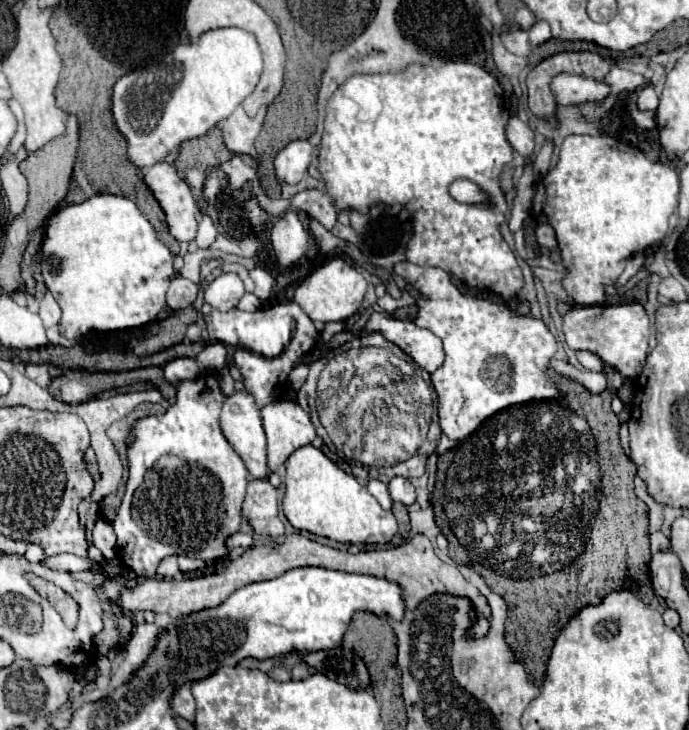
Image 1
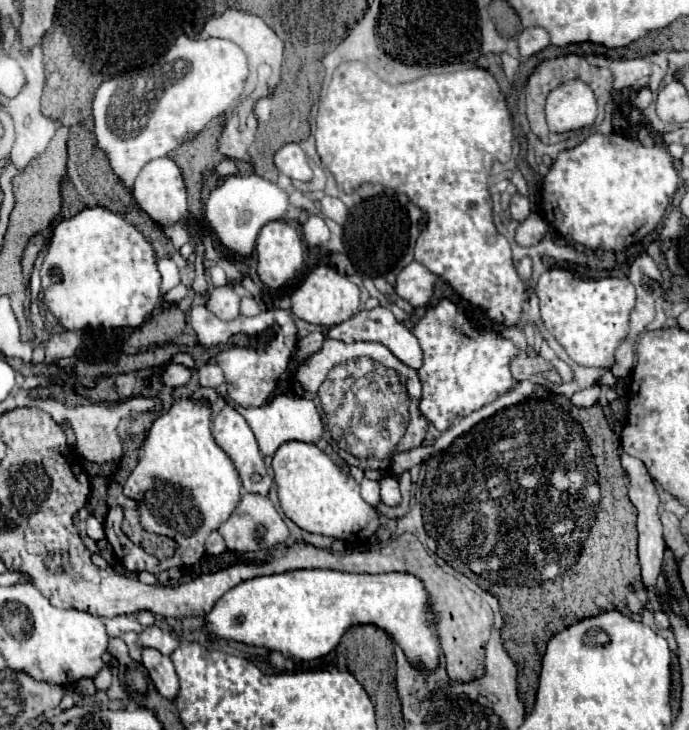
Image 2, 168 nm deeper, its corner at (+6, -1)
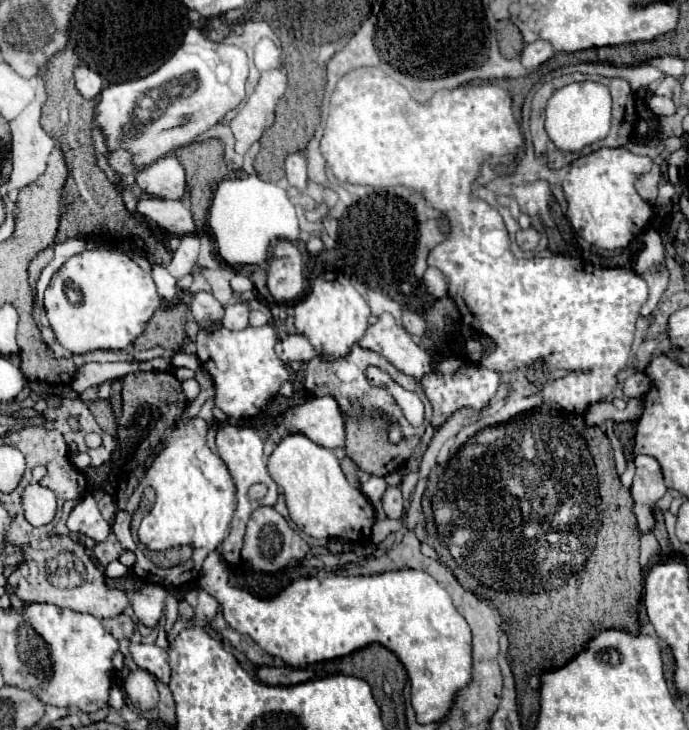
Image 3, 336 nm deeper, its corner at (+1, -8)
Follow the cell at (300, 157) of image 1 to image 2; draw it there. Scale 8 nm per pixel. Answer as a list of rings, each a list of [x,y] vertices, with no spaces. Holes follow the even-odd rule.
[[[286,144],[286,146],[282,146],[274,154],[274,164],[276,164],[276,168],[282,174],[290,176],[292,180],[308,182],[312,178],[312,170],[310,170],[308,158],[306,158],[304,150],[298,144]]]

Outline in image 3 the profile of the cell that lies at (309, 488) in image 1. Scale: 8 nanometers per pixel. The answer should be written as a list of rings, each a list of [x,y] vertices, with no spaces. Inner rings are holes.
[[[291,433],[275,445],[267,457],[267,469],[273,481],[283,489],[289,515],[303,533],[315,539],[341,537],[357,543],[369,541],[375,523],[373,507],[357,487],[347,483],[339,459],[331,449],[313,443],[303,433]]]

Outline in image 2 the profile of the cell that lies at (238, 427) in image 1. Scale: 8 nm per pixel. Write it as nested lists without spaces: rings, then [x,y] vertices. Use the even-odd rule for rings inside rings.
[[[226,404],[226,406],[218,412],[218,416],[216,416],[216,418],[214,418],[214,422],[212,422],[212,436],[214,436],[214,440],[218,442],[218,446],[220,446],[220,448],[222,448],[222,450],[230,456],[230,460],[234,462],[234,466],[236,466],[236,470],[238,470],[240,478],[242,478],[244,488],[246,488],[248,492],[268,494],[272,480],[270,480],[270,478],[268,478],[268,474],[266,474],[264,456],[262,456],[262,454],[260,454],[260,450],[258,450],[256,438],[254,438],[252,430],[250,430],[248,422],[244,420],[244,416],[242,416],[242,414],[240,414],[234,406]],[[252,474],[260,474],[260,476],[262,476],[262,480],[260,480],[260,482],[252,482]]]

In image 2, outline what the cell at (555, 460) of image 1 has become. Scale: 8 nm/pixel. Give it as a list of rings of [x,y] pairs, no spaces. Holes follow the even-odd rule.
[[[536,386],[536,392],[528,400],[524,400],[524,402],[520,402],[516,406],[504,408],[502,412],[496,412],[494,416],[486,418],[484,422],[476,424],[464,436],[460,436],[450,448],[446,448],[446,450],[430,456],[430,460],[426,462],[426,466],[428,466],[426,478],[424,478],[424,484],[422,484],[422,514],[426,518],[426,530],[428,530],[428,534],[434,536],[434,540],[438,542],[436,554],[442,560],[446,560],[460,574],[462,574],[462,566],[466,566],[464,576],[468,576],[472,582],[476,582],[486,592],[494,594],[498,598],[498,602],[500,602],[502,616],[504,616],[502,642],[504,642],[506,652],[510,654],[510,658],[514,658],[514,662],[518,666],[520,696],[526,702],[524,706],[526,706],[528,714],[534,708],[532,696],[534,696],[536,686],[538,686],[536,680],[538,680],[538,674],[540,674],[546,642],[554,634],[558,634],[564,628],[572,626],[574,622],[578,622],[582,618],[596,616],[596,614],[606,612],[606,610],[620,610],[620,612],[636,618],[636,614],[630,610],[628,596],[632,594],[632,590],[646,592],[646,588],[640,586],[642,584],[640,562],[638,562],[638,556],[636,556],[636,540],[638,540],[636,514],[638,514],[638,510],[634,506],[624,506],[624,500],[628,498],[628,484],[630,484],[630,480],[628,480],[628,474],[620,466],[620,456],[618,456],[620,438],[608,426],[608,420],[604,416],[604,410],[602,410],[600,402],[596,402],[590,408],[578,408],[570,400],[566,400],[566,396],[560,396],[560,404],[558,404],[556,398],[548,398],[546,392],[550,392],[550,390],[546,390],[544,386]],[[428,490],[430,490],[434,506],[428,506]]]

